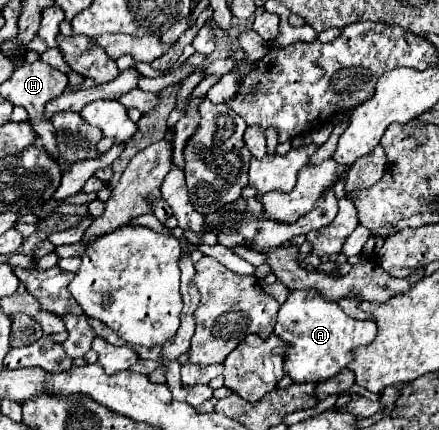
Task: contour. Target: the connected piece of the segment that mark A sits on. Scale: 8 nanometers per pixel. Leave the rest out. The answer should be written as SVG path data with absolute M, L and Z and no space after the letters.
M302 289L292 291L286 303L280 307L274 333L290 345L288 349L284 349L284 371L292 377L292 381L320 383L324 379L332 379L332 375L338 375L342 369L346 369L348 363L352 363L354 351L360 345L368 345L374 341L376 323L352 319L336 303L326 301L312 289Z

